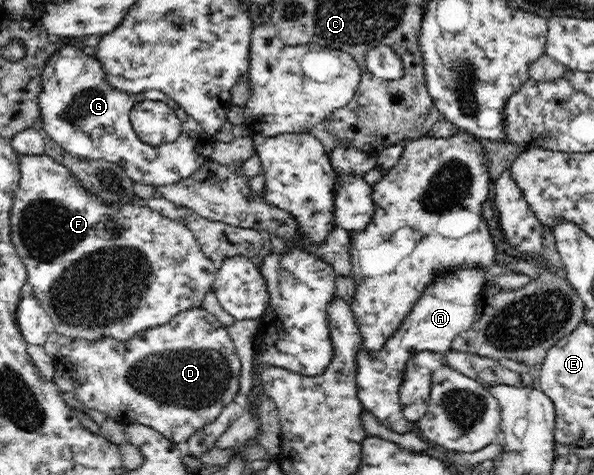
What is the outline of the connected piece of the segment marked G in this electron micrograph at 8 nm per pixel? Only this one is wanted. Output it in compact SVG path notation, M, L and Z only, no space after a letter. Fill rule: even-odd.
M68 45L60 48L48 61L45 67L43 90L39 93L39 108L42 115L37 126L43 131L44 136L54 140L58 146L66 150L70 155L82 160L104 160L110 163L120 164L130 179L135 183L151 186L168 186L180 182L194 171L202 167L213 152L212 137L204 131L198 122L185 112L171 97L158 90L129 94L108 85L105 80L105 70L98 58L86 54L76 45ZM144 100L163 101L167 103L177 114L181 121L181 135L172 144L163 144L152 147L142 143L138 139L136 131L131 126L129 113L131 107Z

